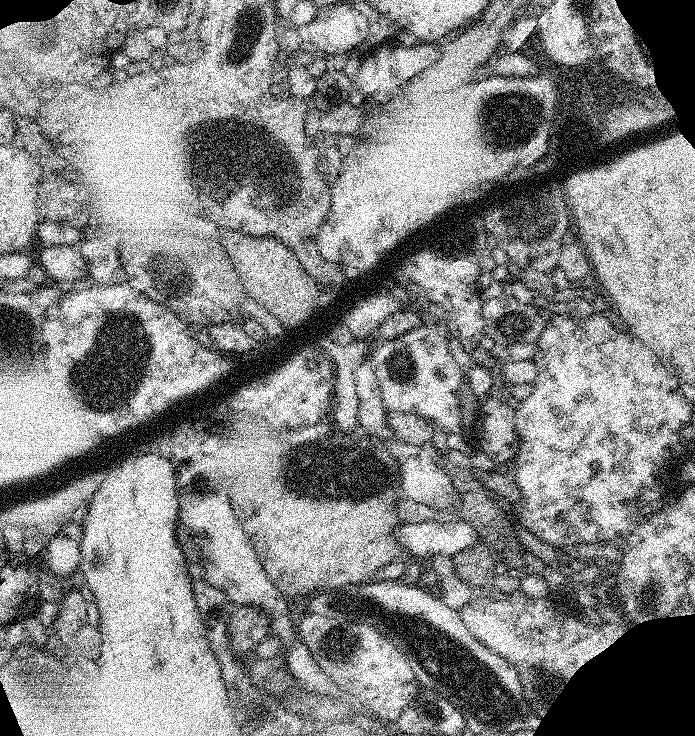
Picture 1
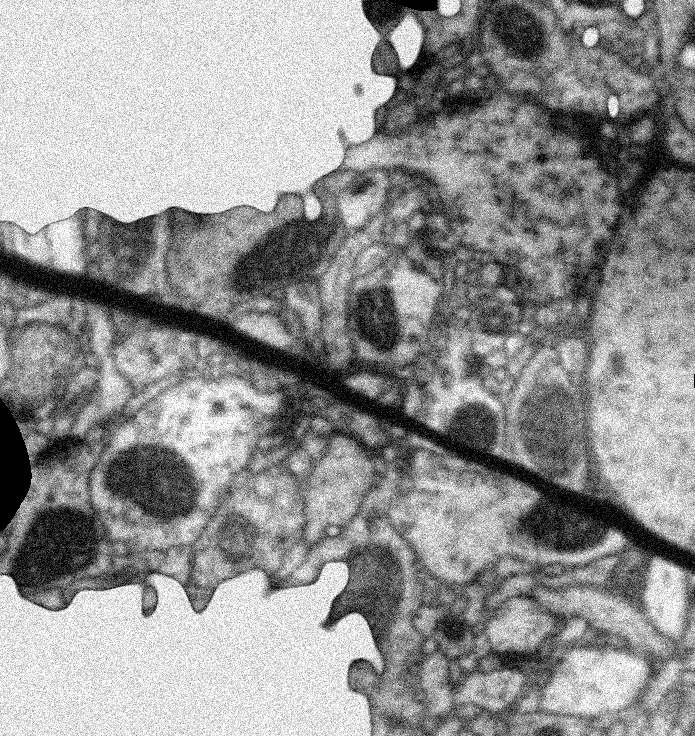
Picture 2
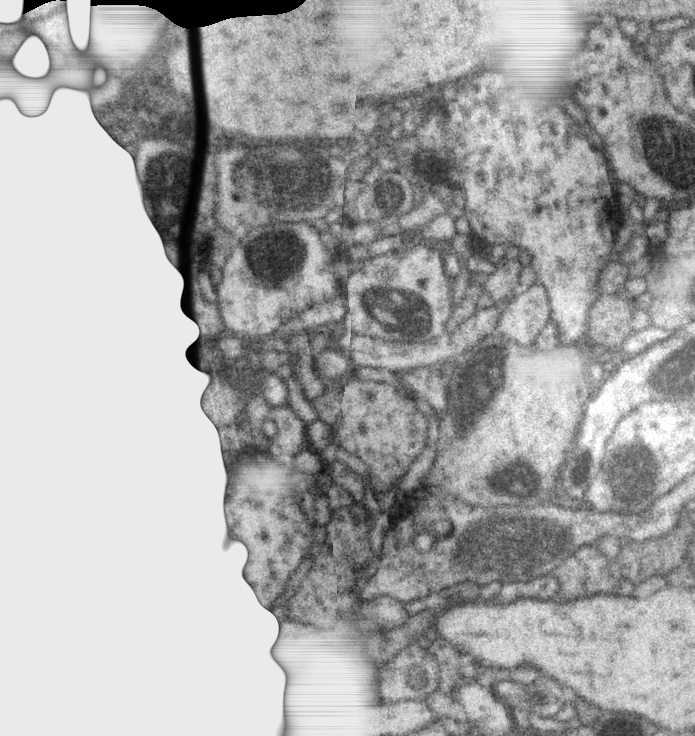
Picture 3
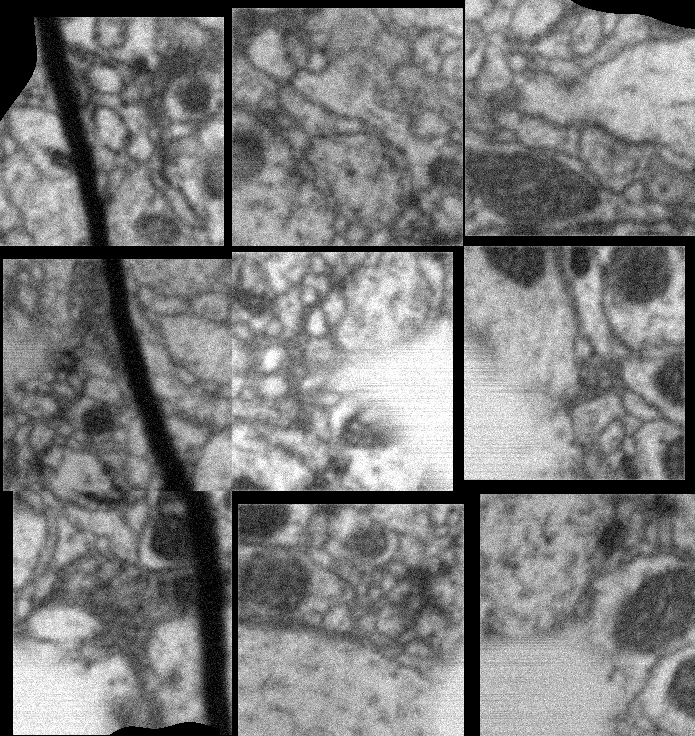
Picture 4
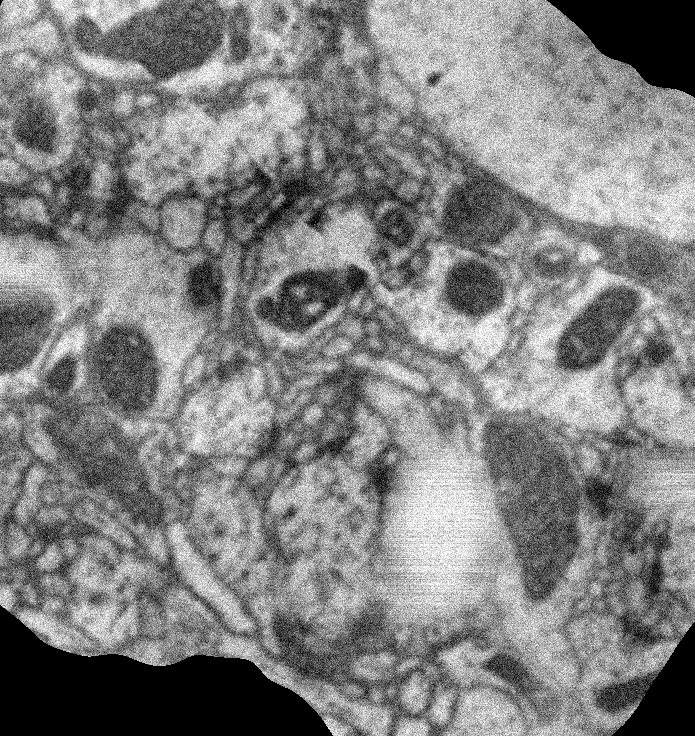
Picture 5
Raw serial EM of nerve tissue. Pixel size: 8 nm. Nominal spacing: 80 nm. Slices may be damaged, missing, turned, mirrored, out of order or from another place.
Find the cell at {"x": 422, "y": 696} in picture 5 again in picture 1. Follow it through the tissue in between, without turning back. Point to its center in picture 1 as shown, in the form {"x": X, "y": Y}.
{"x": 61, "y": 262}

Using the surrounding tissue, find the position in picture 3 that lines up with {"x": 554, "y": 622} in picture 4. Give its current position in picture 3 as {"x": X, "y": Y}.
{"x": 572, "y": 128}

